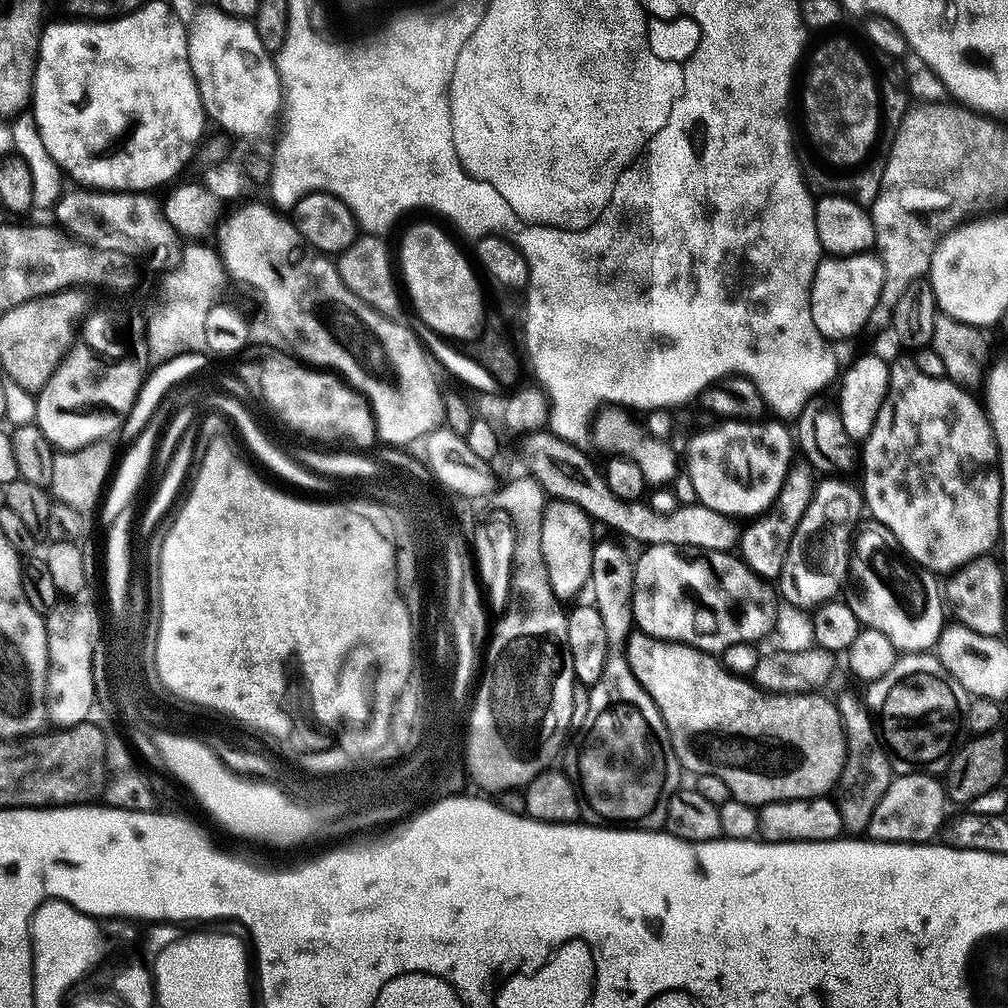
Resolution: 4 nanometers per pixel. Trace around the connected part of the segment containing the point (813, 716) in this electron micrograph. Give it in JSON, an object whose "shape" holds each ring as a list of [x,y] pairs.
{"shape":[[[639,630],[633,631],[632,635],[629,636],[624,656],[630,662],[630,670],[634,674],[634,678],[638,678],[638,682],[644,687],[646,694],[650,694],[654,706],[658,706],[658,710],[668,727],[668,732],[672,735],[674,754],[680,759],[681,769],[688,771],[689,768],[696,776],[714,774],[714,778],[722,778],[722,782],[726,782],[733,800],[753,806],[763,806],[770,802],[782,802],[783,800],[812,800],[815,796],[828,796],[831,793],[831,788],[833,791],[839,785],[844,763],[848,760],[848,751],[846,750],[844,723],[839,710],[836,709],[835,699],[829,698],[827,700],[824,694],[817,694],[815,691],[795,694],[764,691],[763,688],[757,687],[751,679],[735,676],[729,672],[711,652],[703,652],[690,647],[688,644],[675,644],[672,640],[659,640]]]}

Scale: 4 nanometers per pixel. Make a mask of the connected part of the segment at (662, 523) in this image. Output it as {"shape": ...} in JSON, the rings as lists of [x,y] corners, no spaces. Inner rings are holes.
{"shape":[[[547,430],[527,433],[523,440],[527,475],[535,478],[540,489],[549,497],[578,506],[597,525],[605,524],[606,527],[637,540],[640,546],[669,544],[679,548],[732,552],[739,545],[742,528],[741,525],[736,525],[739,523],[731,516],[718,514],[718,510],[710,510],[699,502],[681,504],[670,514],[655,513],[648,502],[623,500],[615,496],[604,481],[603,471],[592,465],[592,460],[584,453],[583,447],[566,442]]]}

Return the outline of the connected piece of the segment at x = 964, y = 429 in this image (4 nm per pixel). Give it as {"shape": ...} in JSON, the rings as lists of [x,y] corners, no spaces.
{"shape":[[[892,360],[888,366],[888,389],[886,398],[878,410],[878,418],[874,420],[874,426],[870,434],[862,442],[862,468],[864,464],[864,484],[862,483],[862,495],[866,505],[866,512],[871,519],[877,520],[900,543],[900,548],[914,563],[920,564],[937,574],[951,574],[957,568],[963,566],[979,556],[987,556],[993,551],[996,540],[1000,535],[1000,499],[1002,498],[1002,486],[1000,485],[1000,455],[996,449],[996,438],[992,433],[992,423],[988,420],[987,411],[979,399],[976,400],[969,389],[961,388],[954,381],[939,376],[930,378],[930,374],[922,374],[918,366],[911,360]]]}

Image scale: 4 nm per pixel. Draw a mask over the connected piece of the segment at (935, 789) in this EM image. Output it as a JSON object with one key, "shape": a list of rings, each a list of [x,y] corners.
{"shape":[[[927,772],[893,778],[886,794],[882,794],[882,802],[874,806],[867,835],[882,844],[927,844],[935,841],[946,823],[950,809],[945,785],[936,780],[939,779]]]}

